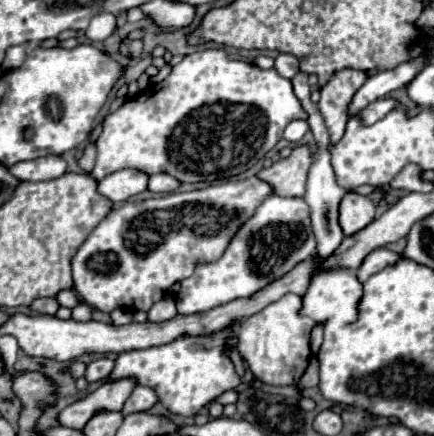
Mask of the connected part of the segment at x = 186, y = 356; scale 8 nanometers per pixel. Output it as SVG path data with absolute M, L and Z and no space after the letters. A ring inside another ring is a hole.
M230 325L228 329L222 329L218 333L204 335L204 337L184 335L168 345L124 351L118 355L116 365L112 373L108 375L108 381L112 383L118 379L132 377L136 383L154 389L160 403L170 413L192 417L202 407L218 399L224 391L236 389L242 383L240 375L234 369L234 363L226 355L226 349L232 349L232 347L238 347L236 325Z

